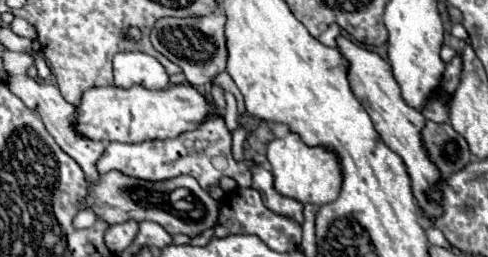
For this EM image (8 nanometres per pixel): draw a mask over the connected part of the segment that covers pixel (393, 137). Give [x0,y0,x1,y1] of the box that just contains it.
[338,37,444,225]

